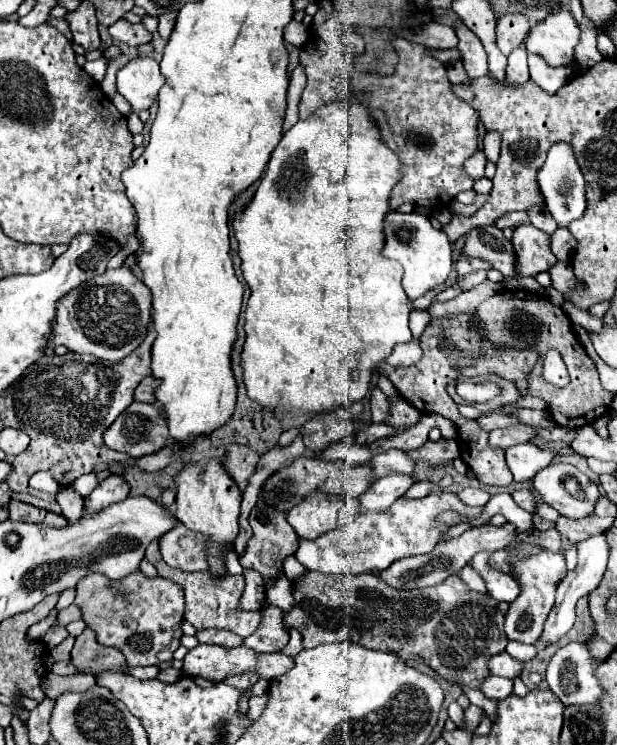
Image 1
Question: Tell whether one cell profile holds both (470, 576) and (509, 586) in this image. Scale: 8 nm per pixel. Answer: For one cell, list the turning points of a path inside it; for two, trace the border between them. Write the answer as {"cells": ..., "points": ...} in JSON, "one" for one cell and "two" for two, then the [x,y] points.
{"cells":"two","points":[[470,564],[470,566],[473,567],[473,569],[476,569],[483,576],[483,579],[485,580],[487,586],[487,592]]}

